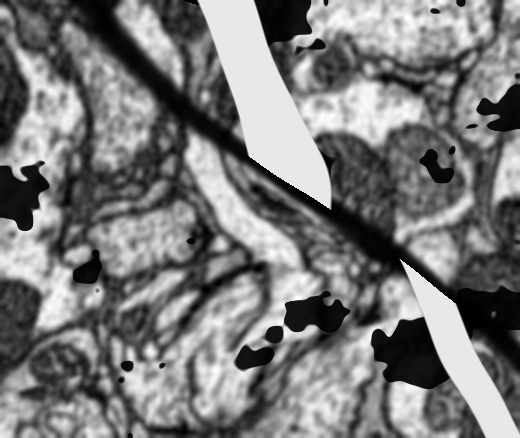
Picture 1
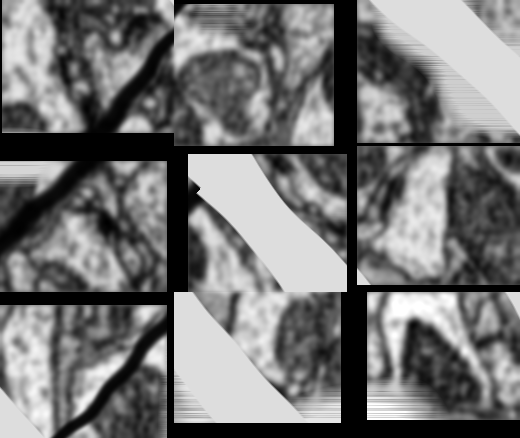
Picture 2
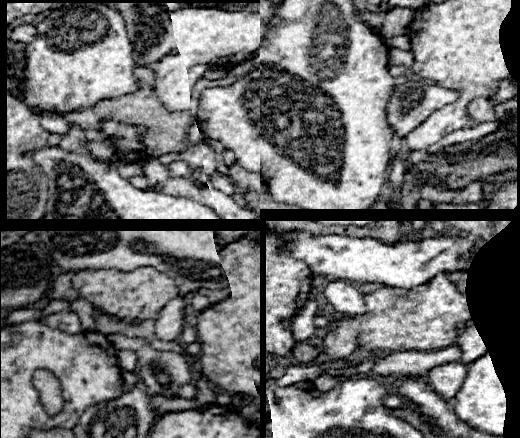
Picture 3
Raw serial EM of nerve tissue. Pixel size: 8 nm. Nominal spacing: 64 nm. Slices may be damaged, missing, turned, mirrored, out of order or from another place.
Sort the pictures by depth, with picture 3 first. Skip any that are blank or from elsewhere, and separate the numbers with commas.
3, 2, 1

